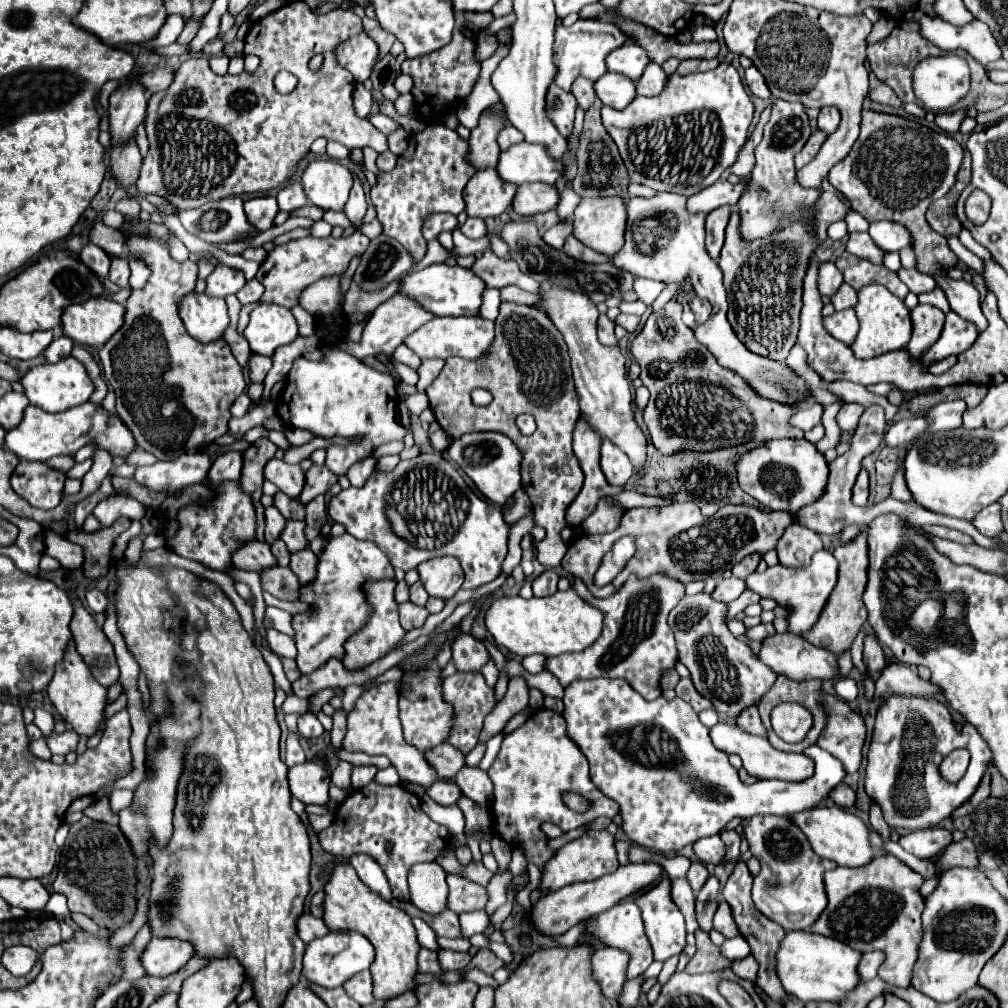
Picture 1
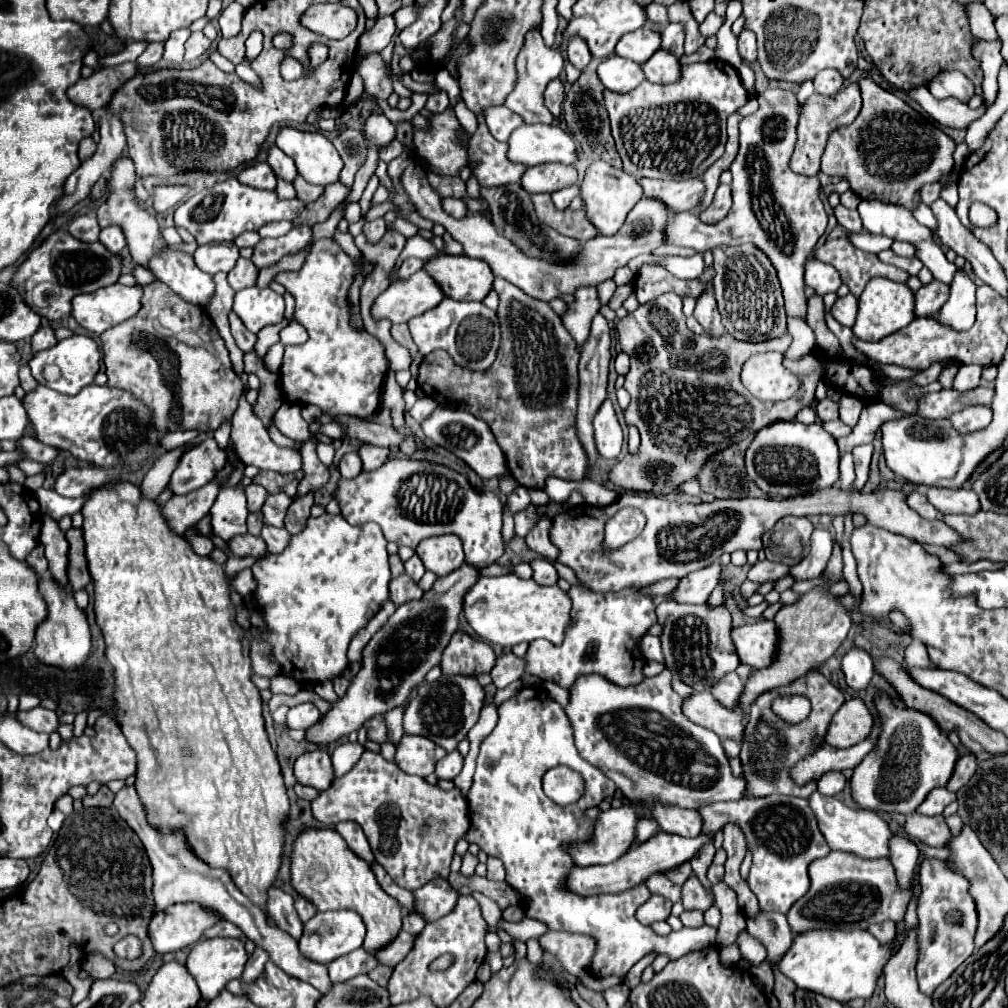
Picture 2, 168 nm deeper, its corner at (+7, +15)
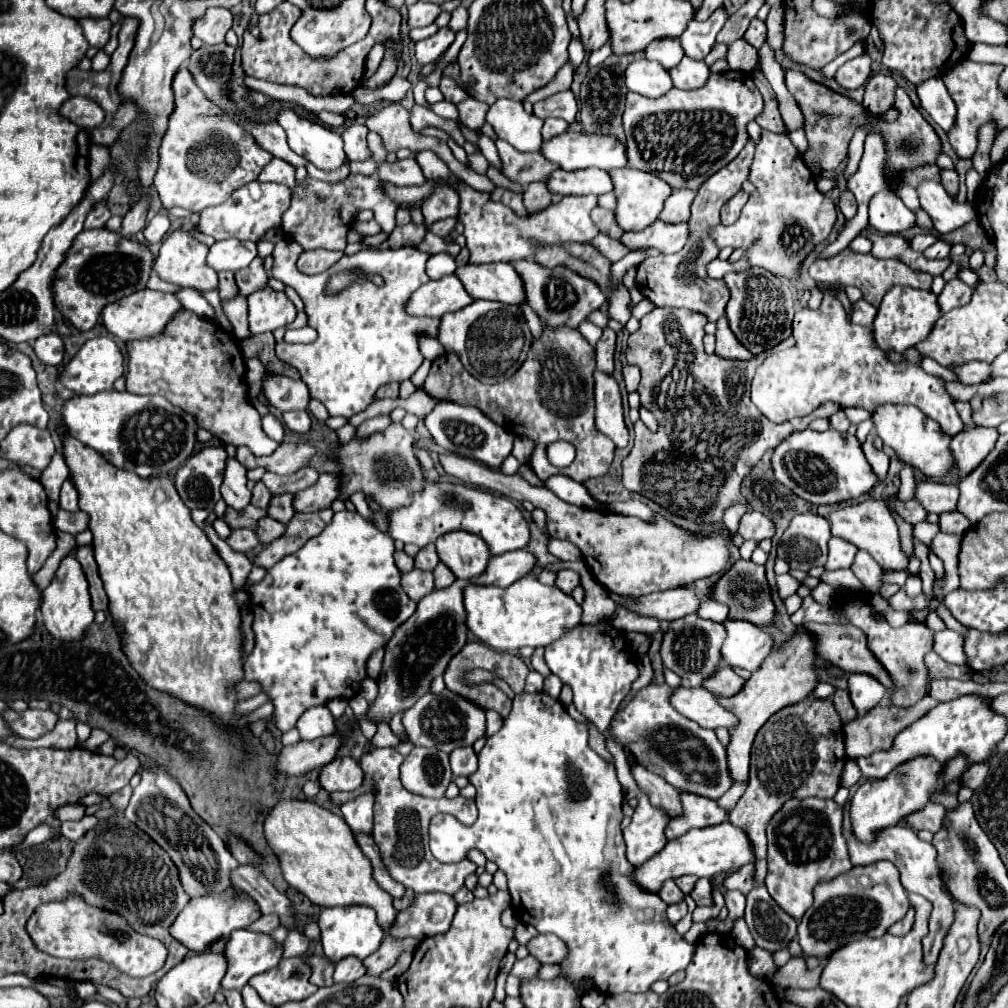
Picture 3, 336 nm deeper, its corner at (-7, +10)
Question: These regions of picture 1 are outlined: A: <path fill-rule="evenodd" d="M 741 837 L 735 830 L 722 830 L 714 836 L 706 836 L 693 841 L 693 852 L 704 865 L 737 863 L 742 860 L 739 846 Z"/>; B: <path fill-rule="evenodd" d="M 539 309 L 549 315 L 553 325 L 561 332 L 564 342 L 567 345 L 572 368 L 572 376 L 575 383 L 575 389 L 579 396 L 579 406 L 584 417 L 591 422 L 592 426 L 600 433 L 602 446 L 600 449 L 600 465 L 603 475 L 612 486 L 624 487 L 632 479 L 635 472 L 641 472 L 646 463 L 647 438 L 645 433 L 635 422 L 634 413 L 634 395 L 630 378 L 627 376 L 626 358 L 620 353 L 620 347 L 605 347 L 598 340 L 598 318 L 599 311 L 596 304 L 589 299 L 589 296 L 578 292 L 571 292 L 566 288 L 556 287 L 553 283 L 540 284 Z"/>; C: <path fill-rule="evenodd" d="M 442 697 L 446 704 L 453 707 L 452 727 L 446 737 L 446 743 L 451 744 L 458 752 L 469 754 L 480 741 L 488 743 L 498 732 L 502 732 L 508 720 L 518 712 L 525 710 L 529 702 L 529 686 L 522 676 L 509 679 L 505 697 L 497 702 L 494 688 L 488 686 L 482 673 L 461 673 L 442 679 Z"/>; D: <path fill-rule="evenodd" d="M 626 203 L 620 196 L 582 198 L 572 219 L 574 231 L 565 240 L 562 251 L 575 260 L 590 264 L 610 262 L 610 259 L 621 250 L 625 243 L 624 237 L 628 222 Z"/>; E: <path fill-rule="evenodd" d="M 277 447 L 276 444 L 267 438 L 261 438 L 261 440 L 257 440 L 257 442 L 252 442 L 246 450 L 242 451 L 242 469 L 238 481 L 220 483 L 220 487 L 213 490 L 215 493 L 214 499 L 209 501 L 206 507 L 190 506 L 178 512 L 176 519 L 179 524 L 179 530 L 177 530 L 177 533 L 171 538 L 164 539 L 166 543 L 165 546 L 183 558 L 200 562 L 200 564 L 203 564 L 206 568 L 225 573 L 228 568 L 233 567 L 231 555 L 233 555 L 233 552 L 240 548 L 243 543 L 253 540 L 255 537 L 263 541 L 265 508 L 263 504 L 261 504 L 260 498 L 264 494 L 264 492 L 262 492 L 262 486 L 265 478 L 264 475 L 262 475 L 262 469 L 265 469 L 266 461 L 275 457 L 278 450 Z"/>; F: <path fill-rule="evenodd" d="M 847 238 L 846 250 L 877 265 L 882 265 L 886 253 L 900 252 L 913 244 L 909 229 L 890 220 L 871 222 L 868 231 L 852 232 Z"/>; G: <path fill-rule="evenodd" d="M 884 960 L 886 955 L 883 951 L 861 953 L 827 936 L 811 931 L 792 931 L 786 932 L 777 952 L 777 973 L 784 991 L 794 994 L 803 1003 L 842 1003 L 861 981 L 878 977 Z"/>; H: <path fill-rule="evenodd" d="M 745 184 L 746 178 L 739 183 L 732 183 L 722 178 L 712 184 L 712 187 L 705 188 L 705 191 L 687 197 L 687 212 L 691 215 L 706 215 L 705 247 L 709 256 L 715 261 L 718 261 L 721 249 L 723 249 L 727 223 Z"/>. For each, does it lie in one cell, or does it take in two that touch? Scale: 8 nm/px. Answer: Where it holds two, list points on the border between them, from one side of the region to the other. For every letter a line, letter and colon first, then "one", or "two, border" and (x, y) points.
A: two, border (718, 834), (725, 846), (725, 853), (720, 863)
B: two, border (604, 439), (610, 439), (630, 459), (635, 471)
C: two, border (497, 702), (483, 720), (483, 727), (479, 734), (480, 740)
D: two, border (572, 235), (594, 250), (604, 253), (609, 259)
E: two, border (238, 481), (238, 488), (249, 496), (254, 508), (256, 536)
F: two, border (868, 231), (872, 241), (885, 253)
G: two, border (863, 953), (857, 967), (859, 977), (862, 980)
H: two, border (734, 207), (729, 204), (720, 205), (705, 214)

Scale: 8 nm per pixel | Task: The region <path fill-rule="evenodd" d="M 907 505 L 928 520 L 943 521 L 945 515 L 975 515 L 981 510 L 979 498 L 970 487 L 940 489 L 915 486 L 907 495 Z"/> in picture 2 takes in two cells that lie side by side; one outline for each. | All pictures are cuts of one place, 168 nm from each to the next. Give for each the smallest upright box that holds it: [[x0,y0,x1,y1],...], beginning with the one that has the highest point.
[[907,486,944,520],[927,487,981,515]]

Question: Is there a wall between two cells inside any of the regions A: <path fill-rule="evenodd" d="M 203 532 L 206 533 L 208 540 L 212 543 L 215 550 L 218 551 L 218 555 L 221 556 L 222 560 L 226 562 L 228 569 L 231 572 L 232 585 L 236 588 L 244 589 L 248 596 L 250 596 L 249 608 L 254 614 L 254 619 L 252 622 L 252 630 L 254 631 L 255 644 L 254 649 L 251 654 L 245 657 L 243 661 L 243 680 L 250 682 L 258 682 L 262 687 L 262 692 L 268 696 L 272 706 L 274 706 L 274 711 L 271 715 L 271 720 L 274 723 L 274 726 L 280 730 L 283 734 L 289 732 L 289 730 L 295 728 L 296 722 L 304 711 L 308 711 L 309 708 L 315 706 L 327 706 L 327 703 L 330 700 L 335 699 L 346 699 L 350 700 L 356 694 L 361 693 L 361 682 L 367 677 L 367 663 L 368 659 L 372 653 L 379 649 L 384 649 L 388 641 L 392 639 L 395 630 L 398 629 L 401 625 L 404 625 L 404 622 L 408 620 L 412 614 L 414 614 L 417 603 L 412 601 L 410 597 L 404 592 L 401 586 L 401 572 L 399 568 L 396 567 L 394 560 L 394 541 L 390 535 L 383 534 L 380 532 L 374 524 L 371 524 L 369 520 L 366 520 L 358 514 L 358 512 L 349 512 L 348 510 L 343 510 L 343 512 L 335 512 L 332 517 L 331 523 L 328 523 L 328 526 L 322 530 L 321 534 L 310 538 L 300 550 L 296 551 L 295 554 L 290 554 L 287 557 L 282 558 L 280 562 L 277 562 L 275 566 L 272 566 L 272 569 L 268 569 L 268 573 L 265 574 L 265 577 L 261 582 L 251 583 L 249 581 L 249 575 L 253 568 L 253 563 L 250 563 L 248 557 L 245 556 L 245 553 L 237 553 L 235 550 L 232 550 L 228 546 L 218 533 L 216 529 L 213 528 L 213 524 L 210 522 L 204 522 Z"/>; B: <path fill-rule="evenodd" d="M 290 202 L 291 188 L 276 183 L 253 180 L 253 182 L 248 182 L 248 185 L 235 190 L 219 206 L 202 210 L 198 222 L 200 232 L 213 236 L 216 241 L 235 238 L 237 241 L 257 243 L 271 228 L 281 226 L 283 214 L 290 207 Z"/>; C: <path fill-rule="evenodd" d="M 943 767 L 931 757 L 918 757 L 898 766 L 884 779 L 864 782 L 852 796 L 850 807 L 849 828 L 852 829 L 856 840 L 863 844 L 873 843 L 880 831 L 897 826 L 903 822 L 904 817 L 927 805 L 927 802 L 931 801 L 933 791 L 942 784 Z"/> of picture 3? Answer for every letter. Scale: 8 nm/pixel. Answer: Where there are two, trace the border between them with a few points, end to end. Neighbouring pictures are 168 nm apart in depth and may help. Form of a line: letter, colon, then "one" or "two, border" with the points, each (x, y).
A: one
B: one
C: one

